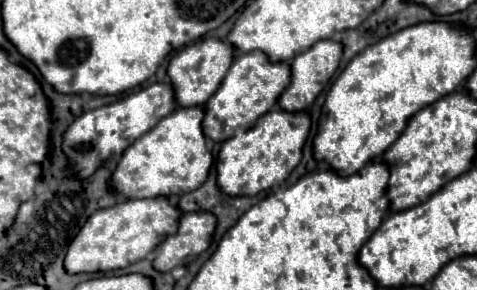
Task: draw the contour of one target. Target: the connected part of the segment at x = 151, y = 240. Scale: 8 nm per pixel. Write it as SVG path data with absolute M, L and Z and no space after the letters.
M162 196L144 200L120 200L110 208L98 210L72 238L64 258L64 270L68 274L122 270L146 258L146 254L150 254L168 234L172 234L172 230L176 230L178 218L180 210Z

